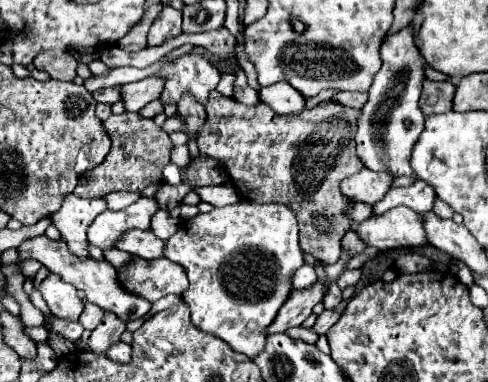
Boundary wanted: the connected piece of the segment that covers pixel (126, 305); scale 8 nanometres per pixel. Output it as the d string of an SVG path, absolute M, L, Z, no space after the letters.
M36 236L36 238L30 238L24 244L20 244L18 252L20 252L20 260L34 258L34 260L40 261L51 273L64 276L64 280L68 280L78 290L82 290L86 294L88 302L98 304L100 308L116 314L124 322L142 318L142 316L146 316L150 312L150 306L148 306L148 302L144 298L132 296L130 292L126 292L124 288L120 288L118 276L116 276L116 268L110 262L106 262L106 260L94 260L90 256L84 256L84 258L82 256L74 256L68 250L68 246L64 244L62 238L60 240L50 240L48 236Z

